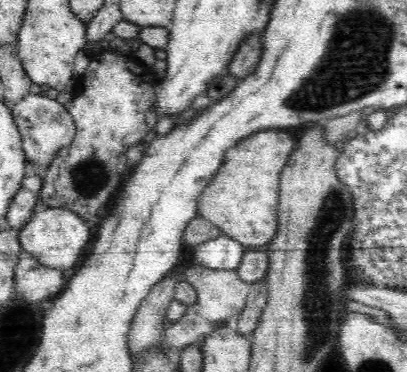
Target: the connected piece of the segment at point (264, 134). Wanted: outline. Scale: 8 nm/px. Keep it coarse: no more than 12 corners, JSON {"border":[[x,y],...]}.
{"border":[[261,130],[225,152],[197,200],[252,249],[275,235],[297,139]]}

